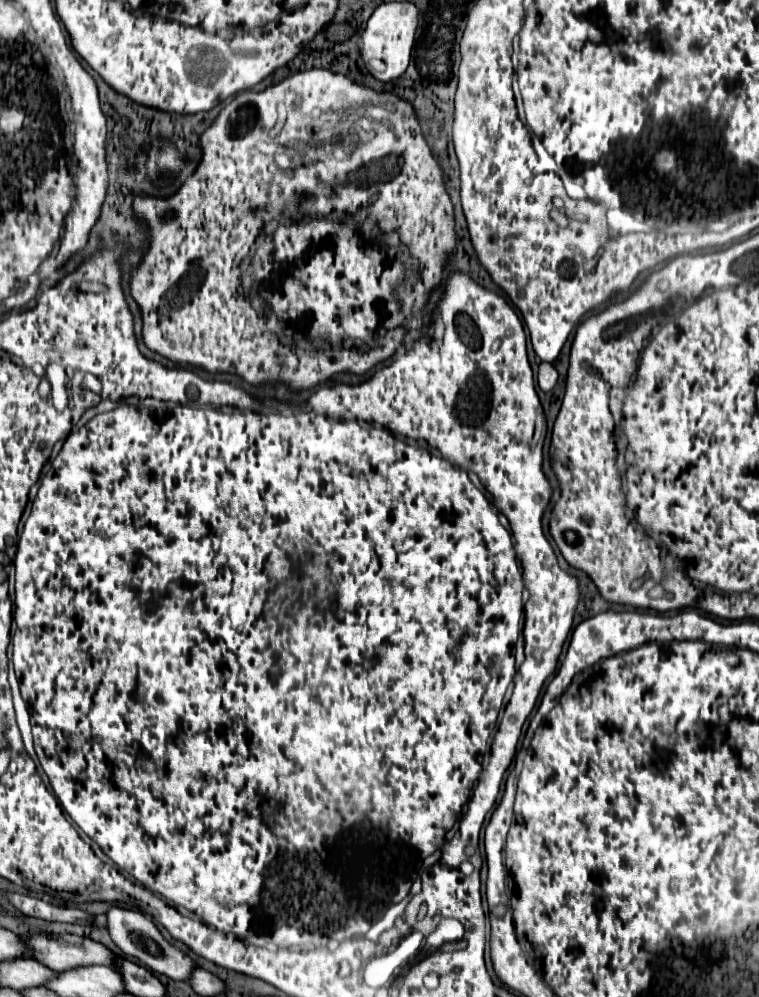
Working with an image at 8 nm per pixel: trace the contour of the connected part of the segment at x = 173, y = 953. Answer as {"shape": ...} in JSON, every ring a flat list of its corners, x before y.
{"shape":[[112,906,112,908,108,908,106,918,108,918,108,922,106,922,108,934,114,940,114,944,124,952,126,958,132,958,138,964,146,966,148,970,164,974,164,976,168,976,172,980,188,980,188,976,190,976,190,972,194,968,194,962,186,954,176,950,172,944,168,944,162,938,162,934,158,932,158,928,154,926,154,922,148,920,142,912]]}

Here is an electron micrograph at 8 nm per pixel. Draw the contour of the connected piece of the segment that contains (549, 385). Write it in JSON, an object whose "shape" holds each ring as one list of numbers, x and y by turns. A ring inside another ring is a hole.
{"shape":[[540,364,538,368,538,386,542,392,550,392,558,382,558,372,552,364]]}

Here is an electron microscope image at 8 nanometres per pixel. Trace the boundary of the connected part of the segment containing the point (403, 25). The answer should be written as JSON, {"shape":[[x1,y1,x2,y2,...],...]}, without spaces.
{"shape":[[412,2,380,4,368,20,364,34,360,36,360,56,368,72,380,80,390,82,400,78,410,64,410,50,414,46,414,32,418,26,418,8]]}

